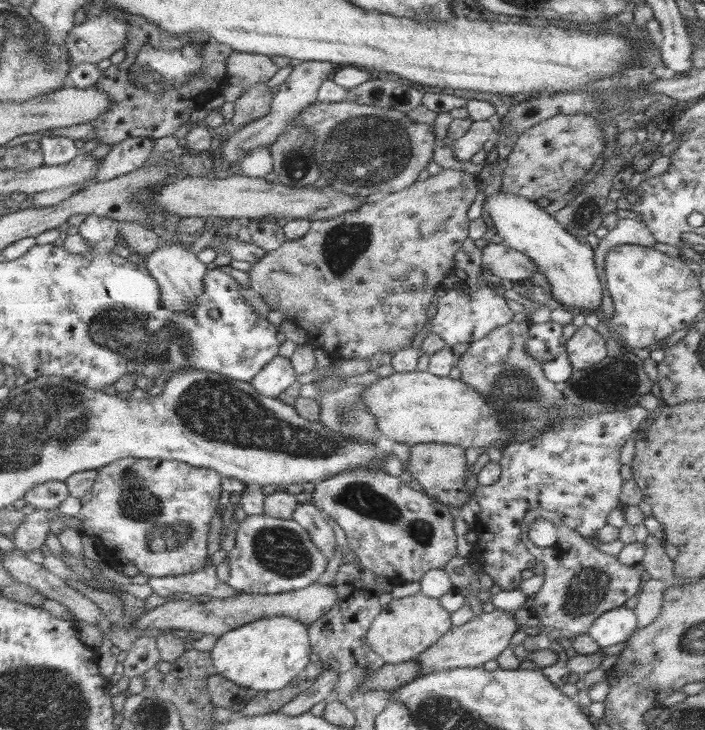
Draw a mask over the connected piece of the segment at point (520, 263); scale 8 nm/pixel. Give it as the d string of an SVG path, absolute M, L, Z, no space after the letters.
M503 242L485 245L481 249L480 265L495 277L511 282L529 280L537 272L537 265L527 255L505 246Z

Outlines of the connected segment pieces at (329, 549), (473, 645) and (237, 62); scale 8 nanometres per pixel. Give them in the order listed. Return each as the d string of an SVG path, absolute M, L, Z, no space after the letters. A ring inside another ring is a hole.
M312 502L299 503L299 507L293 513L293 519L311 533L313 542L327 556L328 560L335 556L335 546L337 546L335 530L327 522L326 515L320 508L317 508L317 505Z
M493 609L491 612L481 611L479 615L473 615L468 624L453 625L452 631L417 659L417 662L422 663L420 676L446 669L482 667L486 661L496 659L499 653L508 648L511 636L518 629L513 613L499 609Z
M235 50L229 56L227 68L229 68L227 82L246 89L271 80L279 72L280 67L267 55Z

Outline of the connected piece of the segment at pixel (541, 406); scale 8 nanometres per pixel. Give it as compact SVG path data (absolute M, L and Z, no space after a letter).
M512 320L507 324L495 327L489 331L483 338L473 341L471 347L467 349L465 354L460 355L456 365L460 370L460 379L469 384L475 392L479 392L485 398L485 402L493 408L493 412L497 412L498 424L505 429L512 430L512 434L507 439L501 439L493 448L497 450L503 449L511 442L525 442L533 439L538 433L550 422L549 418L553 415L547 411L549 406L557 406L557 414L566 412L568 406L564 399L562 392L555 389L554 382L549 381L543 375L541 363L535 357L529 356L525 351L525 340L527 340L528 325L526 322L513 322Z

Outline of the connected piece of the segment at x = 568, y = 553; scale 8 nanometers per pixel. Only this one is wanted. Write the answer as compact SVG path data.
M555 514L549 517L549 527L544 530L544 535L542 544L531 538L524 544L529 552L533 552L536 562L541 562L544 573L541 587L535 594L531 594L535 618L541 621L539 634L528 636L522 646L529 653L545 649L555 651L560 654L560 658L545 668L539 668L531 660L525 659L520 662L518 669L537 671L550 684L559 688L567 683L570 672L565 667L566 658L555 639L563 637L571 640L577 634L586 634L597 616L623 605L627 598L640 590L642 581L639 567L625 565L617 561L617 557L599 551L588 539L567 528Z

